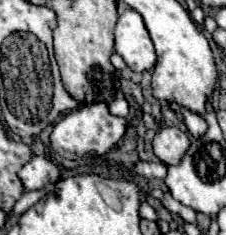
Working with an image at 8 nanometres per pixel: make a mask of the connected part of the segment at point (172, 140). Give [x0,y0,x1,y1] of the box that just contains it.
[153,127,189,163]

